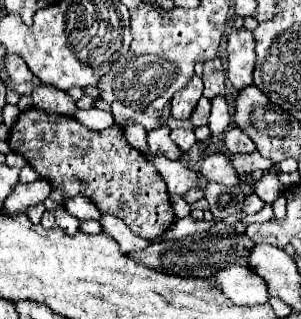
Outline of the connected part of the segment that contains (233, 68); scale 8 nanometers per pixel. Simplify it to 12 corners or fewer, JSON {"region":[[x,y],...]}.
{"region":[[244,27],[228,39],[228,79],[252,85],[254,37]]}

